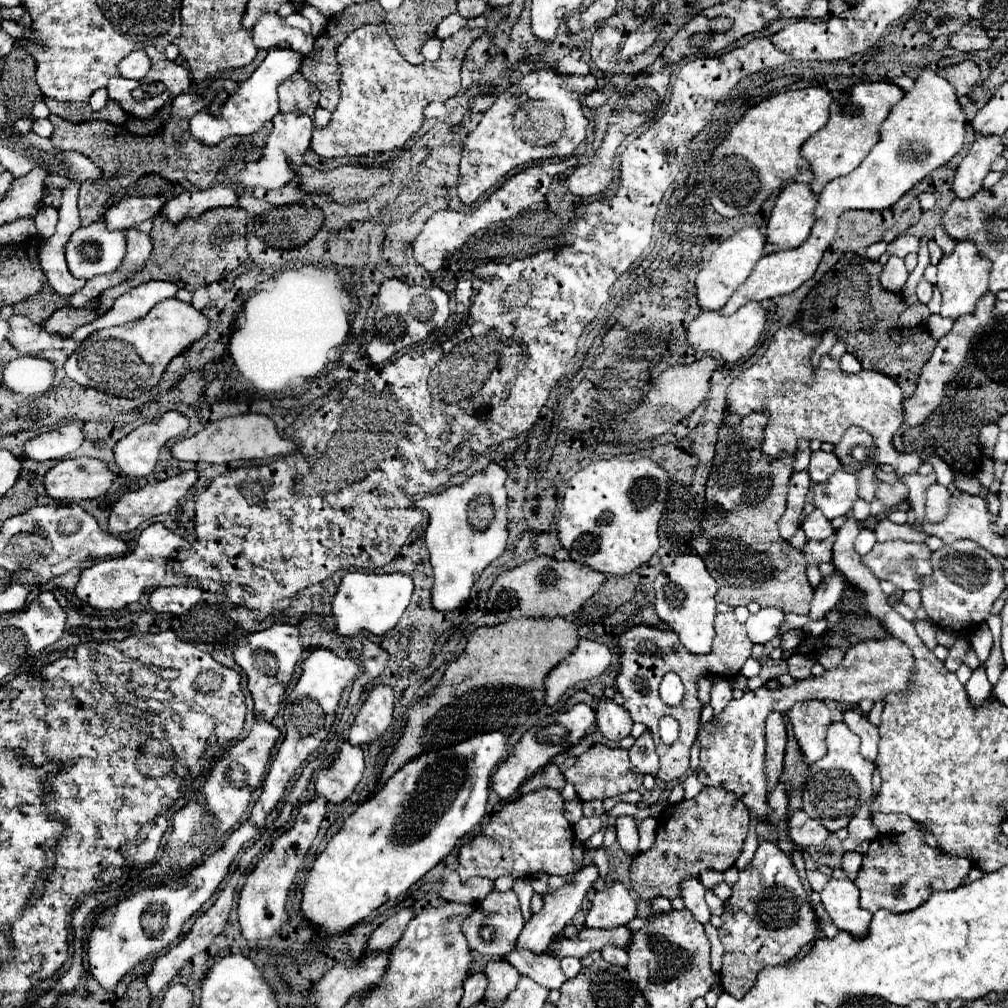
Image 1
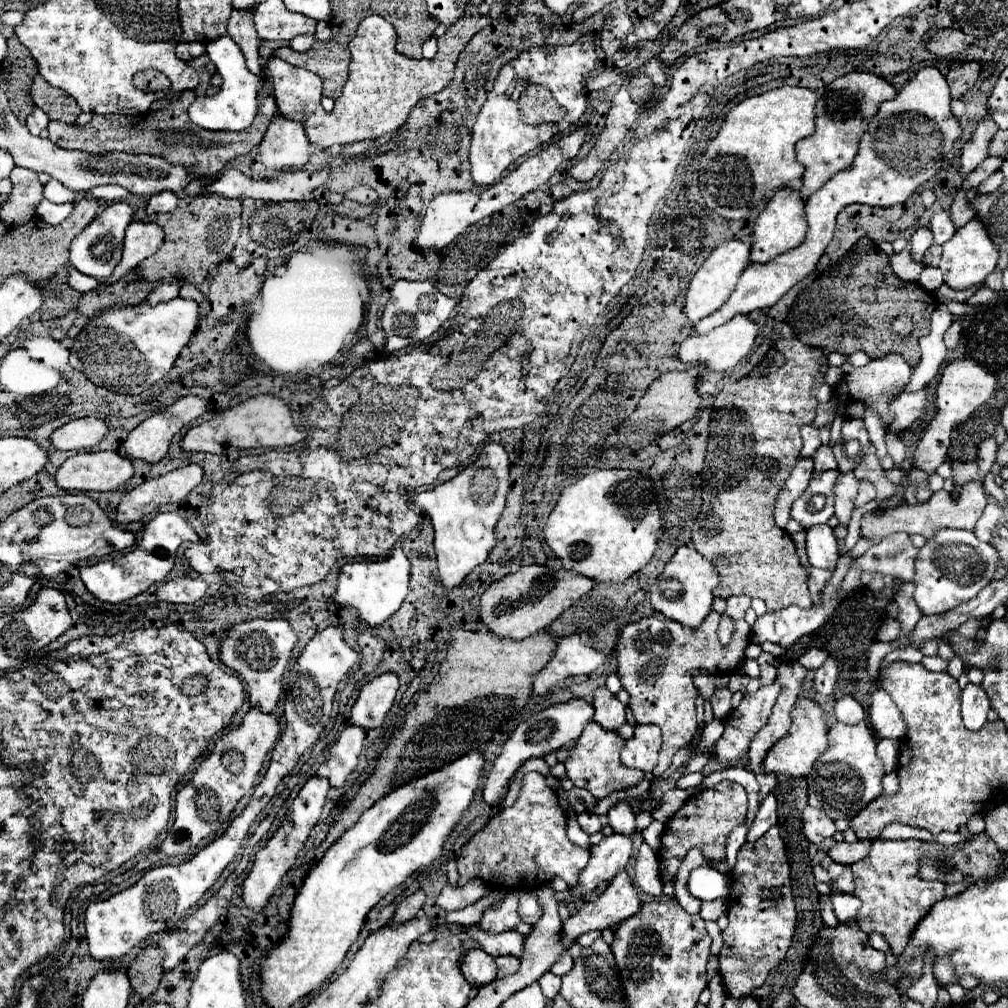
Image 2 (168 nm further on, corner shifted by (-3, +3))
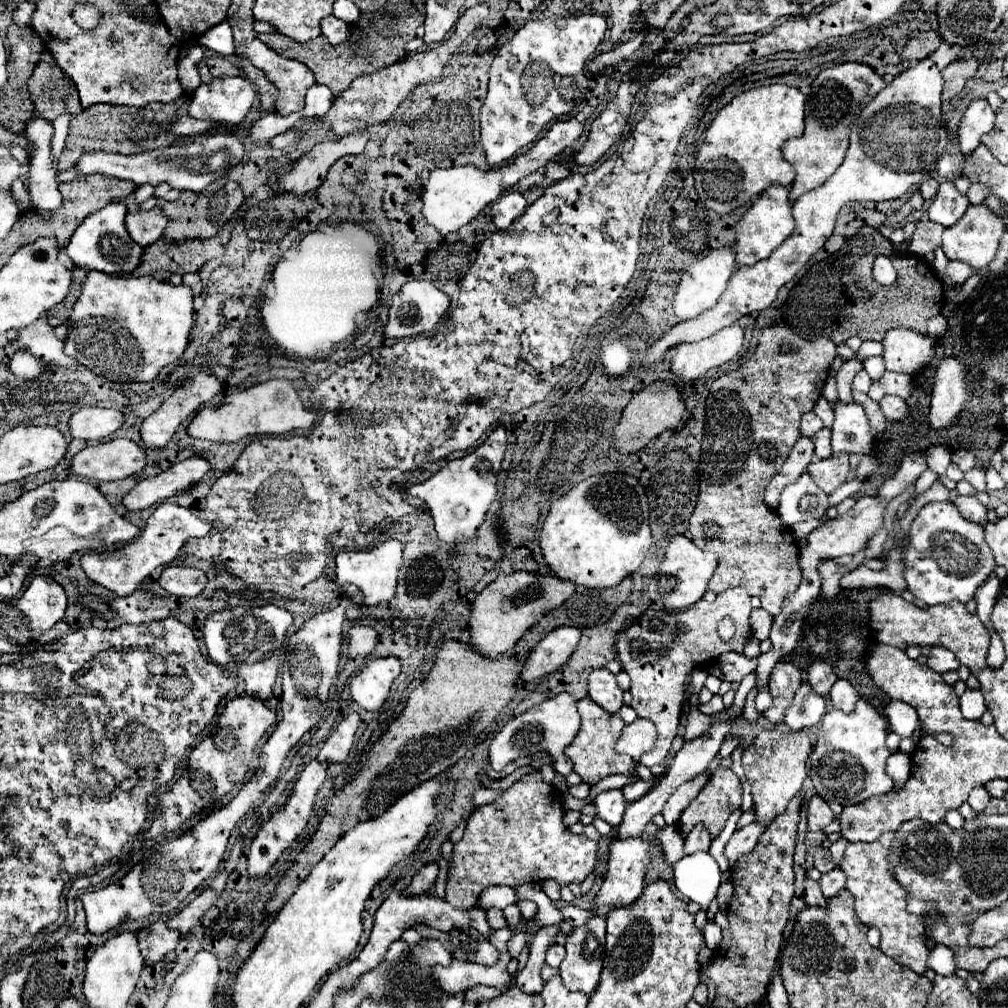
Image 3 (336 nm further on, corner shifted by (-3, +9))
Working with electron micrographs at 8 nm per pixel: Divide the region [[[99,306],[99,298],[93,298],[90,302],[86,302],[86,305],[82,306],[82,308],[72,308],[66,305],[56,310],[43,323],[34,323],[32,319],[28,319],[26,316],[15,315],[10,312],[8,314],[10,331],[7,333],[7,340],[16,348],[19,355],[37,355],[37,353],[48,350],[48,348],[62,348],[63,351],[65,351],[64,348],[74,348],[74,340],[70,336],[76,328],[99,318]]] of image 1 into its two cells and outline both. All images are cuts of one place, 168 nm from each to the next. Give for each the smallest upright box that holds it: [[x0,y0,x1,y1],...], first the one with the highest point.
[[43,298,99,338],[8,314,74,355]]

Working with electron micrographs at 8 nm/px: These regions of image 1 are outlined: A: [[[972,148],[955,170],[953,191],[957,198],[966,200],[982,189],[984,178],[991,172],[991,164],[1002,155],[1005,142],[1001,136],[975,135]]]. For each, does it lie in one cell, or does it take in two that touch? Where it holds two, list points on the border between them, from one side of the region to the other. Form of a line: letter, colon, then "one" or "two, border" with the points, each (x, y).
A: one

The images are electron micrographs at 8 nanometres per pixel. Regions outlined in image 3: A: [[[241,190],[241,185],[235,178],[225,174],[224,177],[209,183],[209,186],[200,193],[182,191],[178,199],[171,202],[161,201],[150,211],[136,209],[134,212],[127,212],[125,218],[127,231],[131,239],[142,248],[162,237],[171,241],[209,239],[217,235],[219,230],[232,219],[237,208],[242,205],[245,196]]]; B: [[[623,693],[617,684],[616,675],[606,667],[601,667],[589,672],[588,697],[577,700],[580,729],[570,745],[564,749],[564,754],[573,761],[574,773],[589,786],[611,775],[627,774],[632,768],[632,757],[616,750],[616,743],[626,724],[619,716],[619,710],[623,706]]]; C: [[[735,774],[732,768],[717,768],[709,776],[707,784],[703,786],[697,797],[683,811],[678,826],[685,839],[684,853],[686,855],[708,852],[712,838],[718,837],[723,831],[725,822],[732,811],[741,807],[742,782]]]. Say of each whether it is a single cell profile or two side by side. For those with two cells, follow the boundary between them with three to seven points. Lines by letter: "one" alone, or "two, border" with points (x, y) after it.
A: two, border (161, 203), (161, 210), (167, 218), (163, 236)
B: two, border (588, 697), (610, 713), (618, 712)
C: two, border (684, 836), (696, 824), (701, 823), (711, 838)

